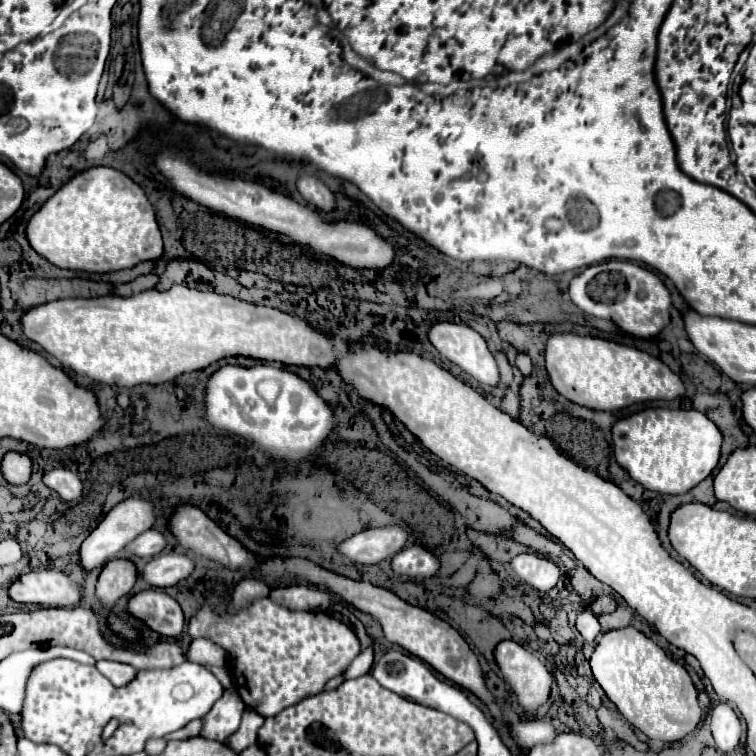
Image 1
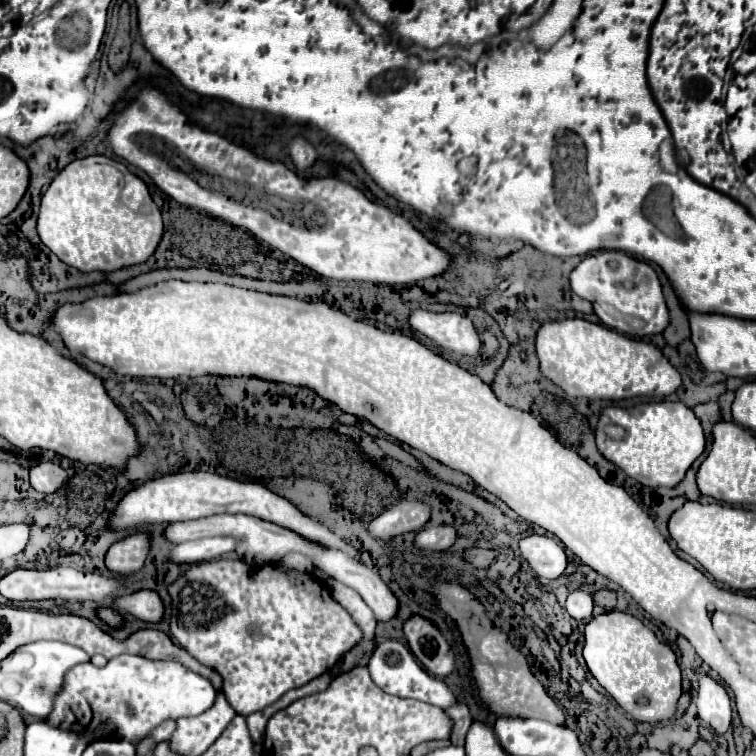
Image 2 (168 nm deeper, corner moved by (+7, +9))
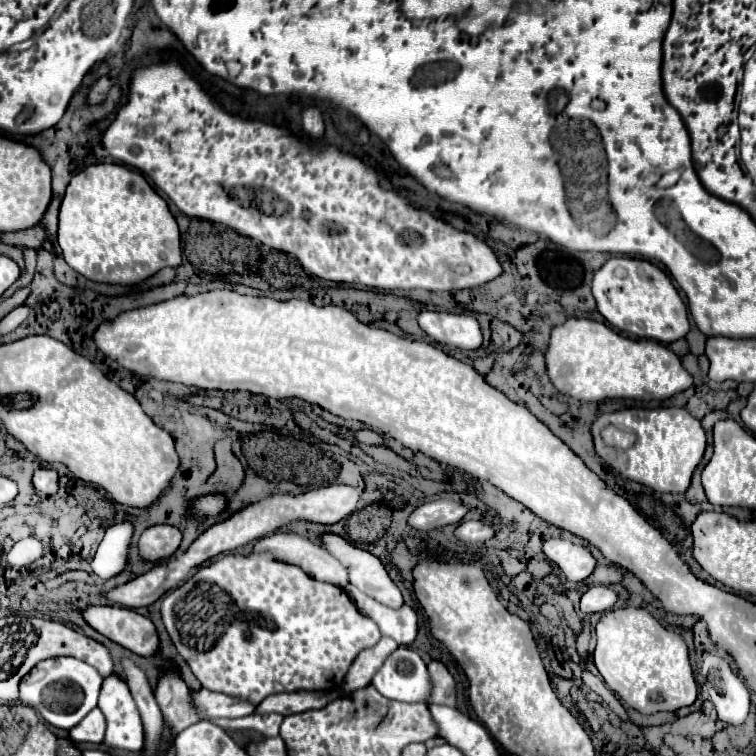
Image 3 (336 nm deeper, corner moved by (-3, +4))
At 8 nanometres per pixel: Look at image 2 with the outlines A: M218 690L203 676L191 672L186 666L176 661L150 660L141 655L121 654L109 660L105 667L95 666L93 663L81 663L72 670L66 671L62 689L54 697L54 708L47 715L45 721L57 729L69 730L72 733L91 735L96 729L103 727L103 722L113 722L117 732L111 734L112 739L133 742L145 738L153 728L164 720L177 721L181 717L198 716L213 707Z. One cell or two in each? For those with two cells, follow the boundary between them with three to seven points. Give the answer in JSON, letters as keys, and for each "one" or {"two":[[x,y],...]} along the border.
{"A":"one"}

